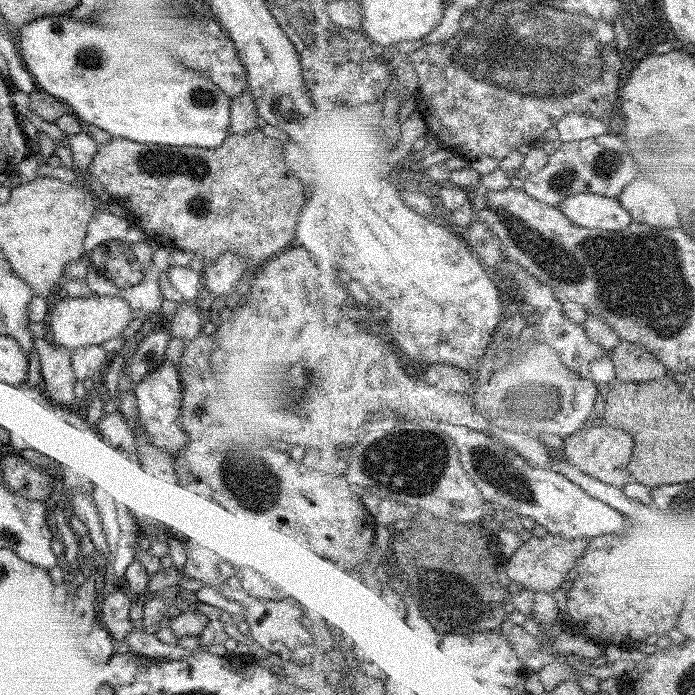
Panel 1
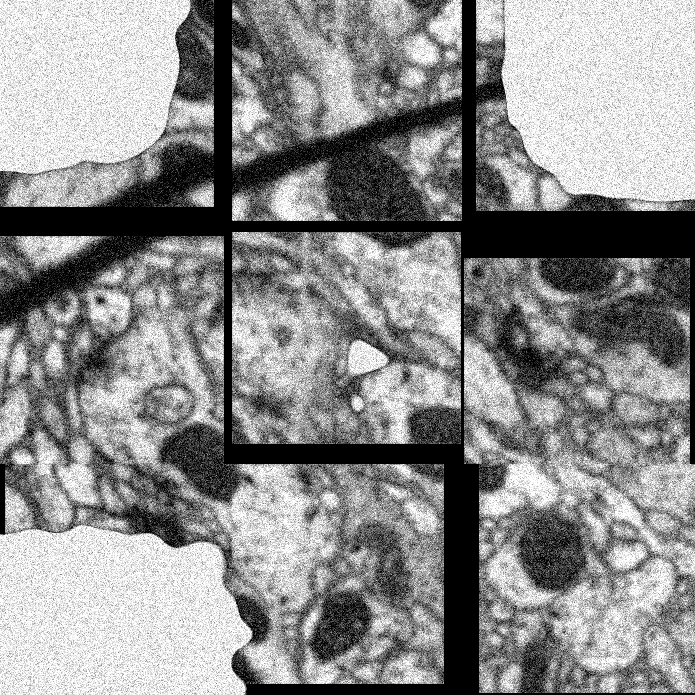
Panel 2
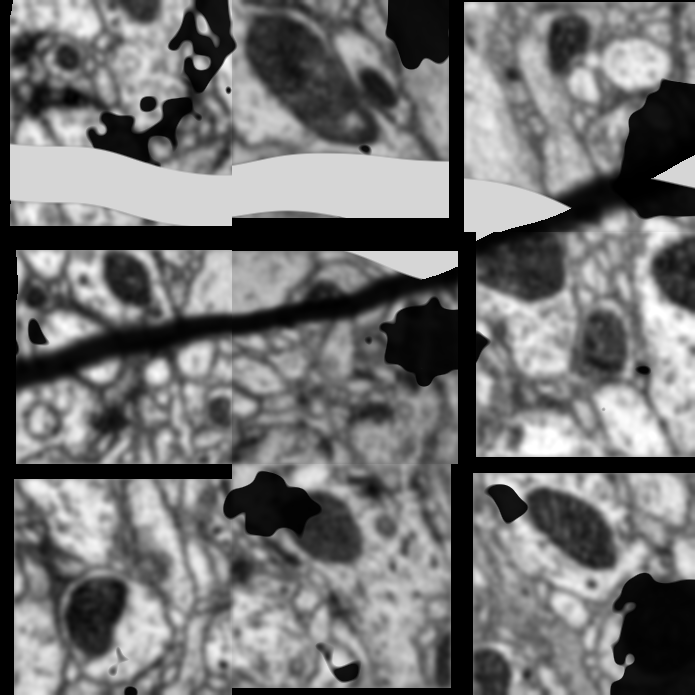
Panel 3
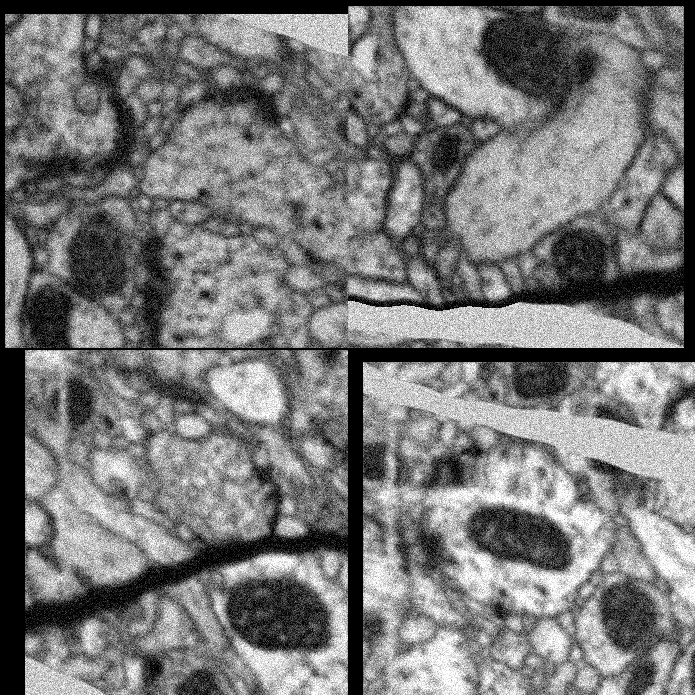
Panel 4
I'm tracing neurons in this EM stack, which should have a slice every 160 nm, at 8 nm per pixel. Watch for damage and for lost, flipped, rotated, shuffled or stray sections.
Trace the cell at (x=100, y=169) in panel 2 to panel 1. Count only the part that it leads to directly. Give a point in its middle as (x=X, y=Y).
(x=40, y=228)

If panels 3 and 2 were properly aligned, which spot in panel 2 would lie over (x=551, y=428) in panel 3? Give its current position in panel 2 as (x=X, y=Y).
(x=414, y=363)

